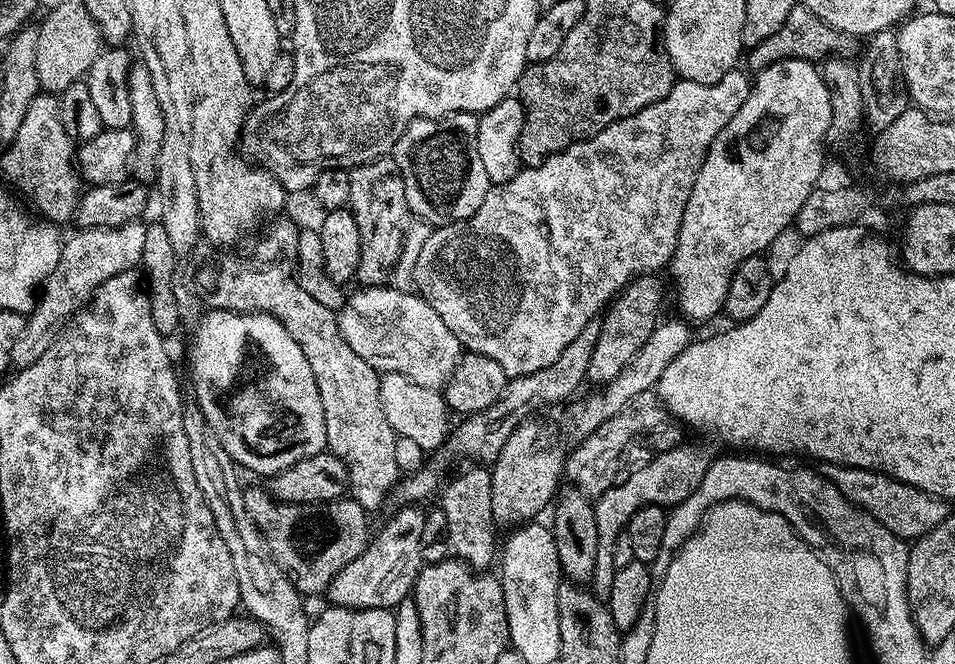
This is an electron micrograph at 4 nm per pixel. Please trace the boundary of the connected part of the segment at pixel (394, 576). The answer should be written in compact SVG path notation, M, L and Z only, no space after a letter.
M400 506L388 520L388 525L380 533L369 539L368 547L364 552L354 558L354 562L346 562L338 574L330 582L326 593L327 603L338 608L387 608L395 609L403 600L409 599L410 593L416 586L416 575L420 572L422 561L420 551L424 545L424 521L426 512L420 506Z

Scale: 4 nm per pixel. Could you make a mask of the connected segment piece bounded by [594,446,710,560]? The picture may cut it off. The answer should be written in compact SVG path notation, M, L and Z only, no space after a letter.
M677 446L668 452L653 455L652 460L644 469L638 470L621 485L607 490L595 501L598 552L604 552L604 560L608 560L608 556L612 552L613 541L627 529L630 518L634 518L634 514L642 506L680 504L686 498L690 498L690 494L694 494L698 482L702 482L702 474L706 474L710 460L709 457L704 457L698 449L684 447Z

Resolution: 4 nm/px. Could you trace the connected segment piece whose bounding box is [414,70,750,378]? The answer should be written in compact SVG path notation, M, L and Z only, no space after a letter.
M733 70L727 72L717 84L699 84L698 82L690 82L689 80L677 79L676 83L666 94L666 98L662 98L653 104L647 104L642 110L638 110L634 114L630 114L626 118L616 120L610 126L606 126L598 134L594 134L588 140L579 140L577 144L571 144L566 150L562 150L558 154L554 154L542 162L536 168L529 168L527 166L521 167L520 171L516 173L514 178L510 178L510 182L505 184L493 184L489 187L486 198L482 202L482 206L478 206L478 210L470 218L459 220L453 224L441 224L430 234L430 238L426 238L426 246L422 246L422 254L418 254L418 266L414 266L414 278L416 279L416 288L419 295L424 297L426 302L430 302L430 306L434 306L434 311L438 313L438 318L442 318L442 322L446 322L446 326L450 326L450 330L460 339L461 345L468 352L477 352L486 358L494 358L494 362L498 362L498 366L502 366L502 370L507 376L526 376L534 374L538 370L542 370L546 366L550 366L562 354L562 350L566 350L566 346L570 346L570 342L574 342L574 338L578 338L578 334L582 334L582 326L586 326L590 321L597 319L607 309L610 301L617 294L624 291L624 287L637 276L645 274L656 274L661 270L659 268L667 269L672 263L672 255L676 249L678 242L678 230L682 226L682 214L686 210L686 202L690 198L690 190L694 186L694 178L698 178L698 170L702 170L702 164L714 142L717 134L724 129L726 122L730 122L730 118L734 118L734 114L738 114L738 106L742 106L742 102L746 102L748 97L748 90L750 87L750 76L747 71Z

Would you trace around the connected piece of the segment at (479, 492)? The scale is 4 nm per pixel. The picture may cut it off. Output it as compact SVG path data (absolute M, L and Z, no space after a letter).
M468 466L465 472L460 472L452 481L443 485L439 493L439 511L443 512L448 523L448 546L455 559L463 560L471 568L488 570L493 567L498 556L498 540L496 532L498 525L494 522L494 510L490 506L490 486L492 473L484 466Z

